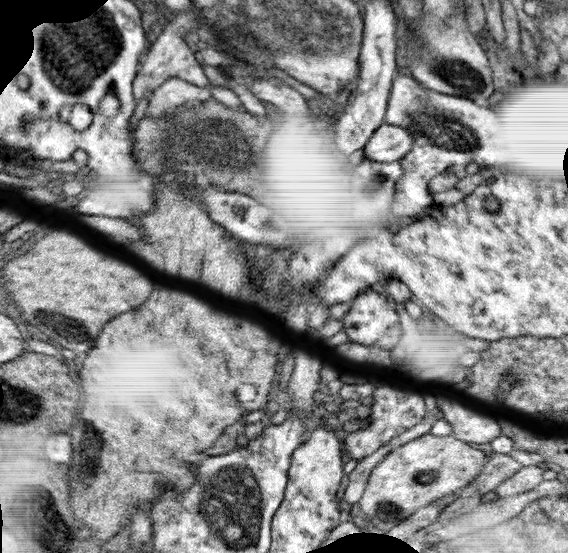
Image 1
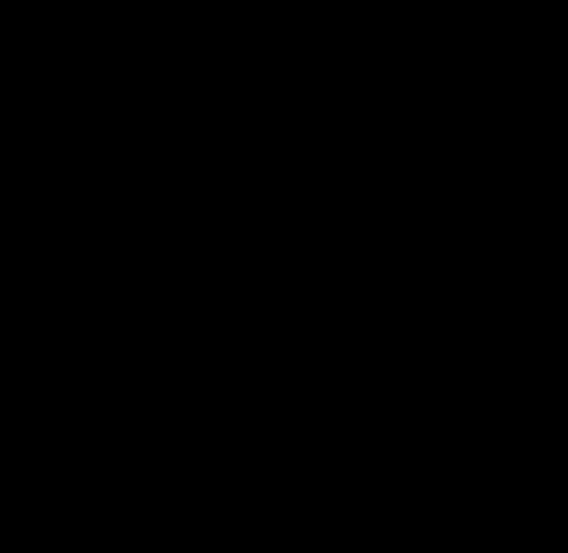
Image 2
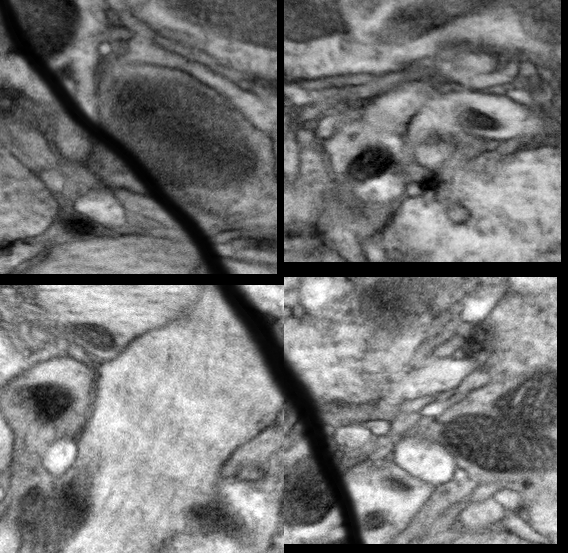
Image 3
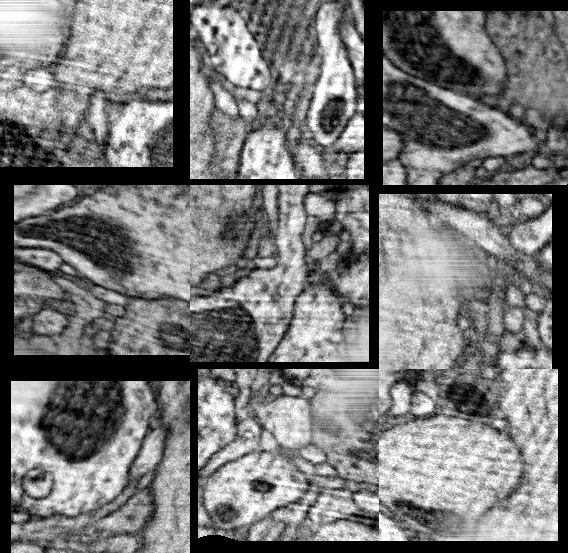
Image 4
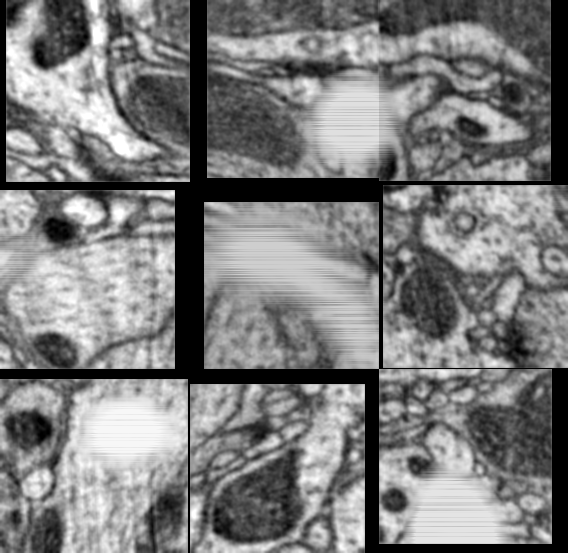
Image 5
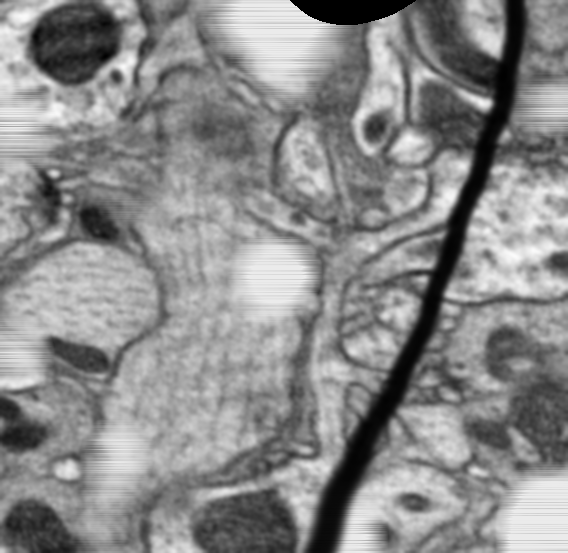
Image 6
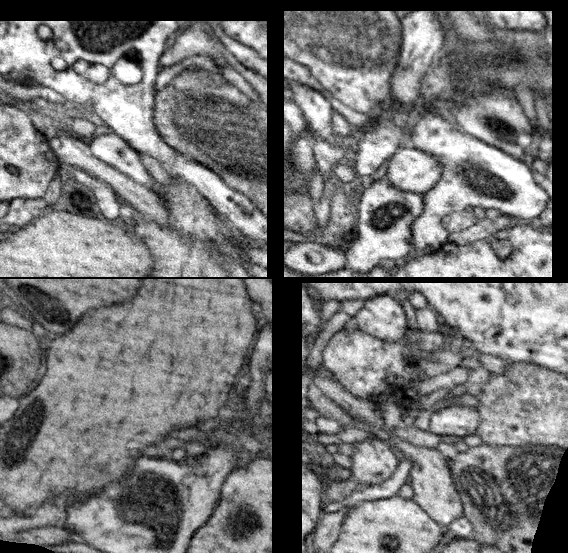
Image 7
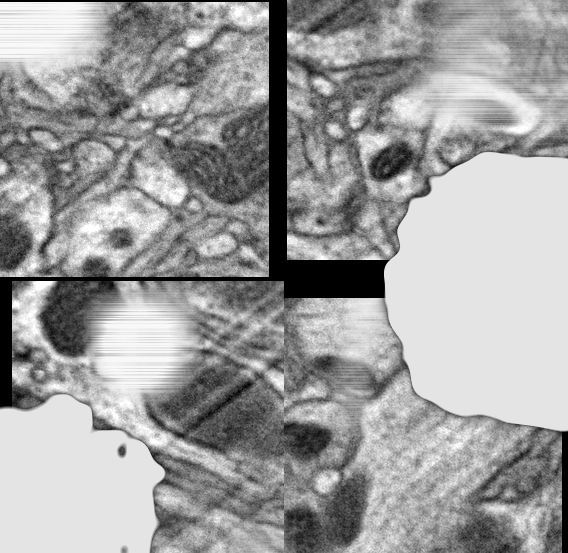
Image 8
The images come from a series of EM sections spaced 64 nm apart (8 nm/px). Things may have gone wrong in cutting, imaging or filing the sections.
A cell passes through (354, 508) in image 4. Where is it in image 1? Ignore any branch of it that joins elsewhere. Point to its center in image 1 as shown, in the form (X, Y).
(528, 478)

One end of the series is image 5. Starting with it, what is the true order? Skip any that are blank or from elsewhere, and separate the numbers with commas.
5, 3, 8, 7, 1, 6, 4

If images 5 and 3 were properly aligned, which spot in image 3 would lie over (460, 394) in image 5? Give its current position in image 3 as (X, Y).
(432, 407)

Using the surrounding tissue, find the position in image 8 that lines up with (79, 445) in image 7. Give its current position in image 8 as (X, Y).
(411, 502)

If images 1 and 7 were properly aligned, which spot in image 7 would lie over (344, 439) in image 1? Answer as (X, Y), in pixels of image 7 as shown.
(322, 482)

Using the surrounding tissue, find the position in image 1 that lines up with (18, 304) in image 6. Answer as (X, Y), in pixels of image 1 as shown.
(16, 277)

